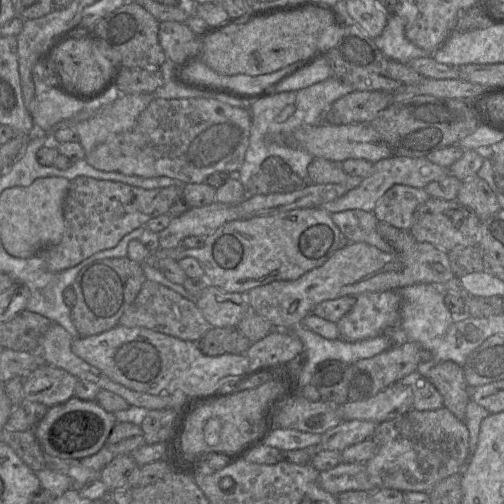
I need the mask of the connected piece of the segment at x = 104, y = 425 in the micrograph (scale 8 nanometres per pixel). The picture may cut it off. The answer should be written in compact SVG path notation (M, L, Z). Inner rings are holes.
M74 396L65 403L48 408L33 432L47 457L82 459L96 454L106 444L116 423L115 414L105 411L96 401L84 401Z

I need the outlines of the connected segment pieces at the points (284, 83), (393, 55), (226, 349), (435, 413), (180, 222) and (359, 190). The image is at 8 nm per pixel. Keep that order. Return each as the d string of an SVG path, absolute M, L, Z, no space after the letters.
M323 57L284 80L272 84L265 91L265 98L282 92L296 92L332 77L328 60Z
M389 15L384 30L374 39L374 42L386 57L407 64L410 60L424 57L427 54L406 38L404 28L404 20L400 16Z
M210 327L197 344L205 355L218 356L223 354L245 354L251 342L237 327Z
M444 406L427 411L411 409L378 424L371 438L377 445L377 451L366 462L366 468L377 489L429 493L443 479L462 473L469 455L466 425Z
M214 202L201 208L190 208L183 215L172 218L169 225L158 233L161 249L174 249L181 247L181 242L191 236L207 237L227 222L239 220L236 205L226 205Z
M394 156L373 163L369 176L362 179L361 183L348 190L340 198L327 202L321 207L330 214L351 209L360 209L373 212L378 200L394 185L405 185L415 188L425 188L430 182L445 178L449 169L429 161L426 157Z

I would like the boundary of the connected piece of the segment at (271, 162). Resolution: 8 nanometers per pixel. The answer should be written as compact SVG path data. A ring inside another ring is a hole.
M271 156L264 160L249 180L246 195L290 193L304 188L308 183L295 174L281 158Z

